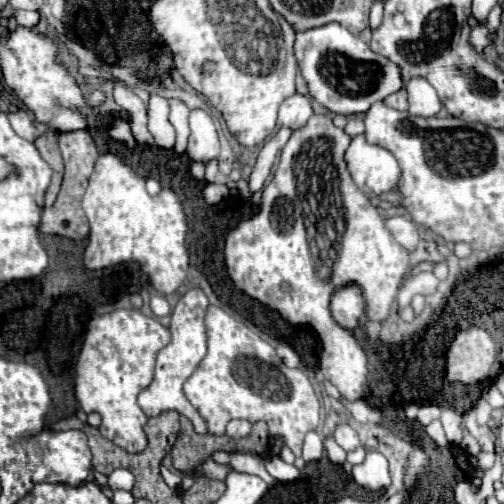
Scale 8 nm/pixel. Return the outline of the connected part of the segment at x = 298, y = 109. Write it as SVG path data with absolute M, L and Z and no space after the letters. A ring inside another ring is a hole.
M296 92L294 96L290 96L288 100L282 102L282 106L278 110L278 124L286 126L290 130L298 130L308 122L310 116L312 116L312 106L310 106L308 98Z

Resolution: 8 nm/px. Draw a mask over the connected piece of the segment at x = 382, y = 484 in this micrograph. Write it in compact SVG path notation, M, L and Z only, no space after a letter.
M368 452L366 460L352 470L352 478L366 490L382 490L390 486L388 460L380 452Z

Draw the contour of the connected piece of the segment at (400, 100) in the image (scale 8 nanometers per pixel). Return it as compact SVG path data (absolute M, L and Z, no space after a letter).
M406 88L398 90L398 94L390 94L382 100L386 106L390 108L396 108L396 110L406 110L408 108L408 102L406 102Z

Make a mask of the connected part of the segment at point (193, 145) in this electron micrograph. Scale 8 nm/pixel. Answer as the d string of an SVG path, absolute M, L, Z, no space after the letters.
M192 110L190 128L192 128L192 134L186 150L190 160L204 162L204 164L208 164L210 160L216 160L220 152L220 144L218 144L218 134L210 114L204 110Z

